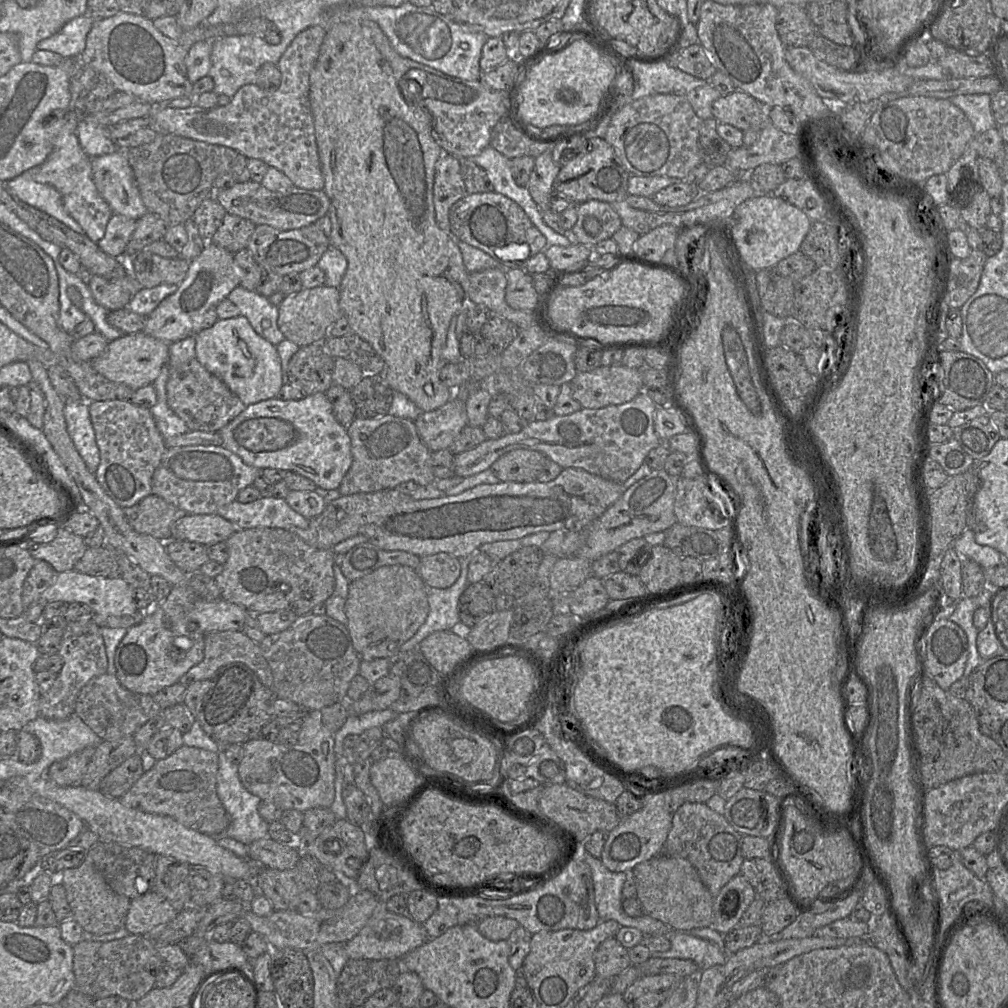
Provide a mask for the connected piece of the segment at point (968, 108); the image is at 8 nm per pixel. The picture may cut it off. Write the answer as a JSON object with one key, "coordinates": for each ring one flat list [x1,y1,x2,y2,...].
{"coordinates":[[958,95,948,99,964,112,971,122,975,134,981,134,997,127,991,110,991,95]]}

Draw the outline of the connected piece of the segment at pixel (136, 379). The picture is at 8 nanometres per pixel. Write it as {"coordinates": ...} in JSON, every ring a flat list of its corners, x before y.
{"coordinates":[[144,332,124,334,118,339,109,341,104,352,90,363,106,379,125,384,133,390,137,390,145,385,153,384,162,367,168,364,169,344]]}

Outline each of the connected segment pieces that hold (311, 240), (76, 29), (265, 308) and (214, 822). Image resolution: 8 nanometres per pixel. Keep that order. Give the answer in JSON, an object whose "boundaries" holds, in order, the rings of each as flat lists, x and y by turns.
{"boundaries":[[[315,223,288,231,278,230,268,225,257,225,249,238,247,249,263,272,286,276,299,274,315,266,329,245,329,238]],[[86,13,67,22,57,33,41,40,38,50,48,50,64,58,79,58,86,46,86,38,94,18]],[[239,285,227,298,238,307,240,315,247,318,259,336,274,346,286,339,277,326,278,306,270,303,267,297]],[[184,745,166,759,157,760,153,768,144,772,120,800,132,808,147,813,170,816,198,832,217,836,225,832,231,824,231,817,217,793,218,771,218,753]]]}

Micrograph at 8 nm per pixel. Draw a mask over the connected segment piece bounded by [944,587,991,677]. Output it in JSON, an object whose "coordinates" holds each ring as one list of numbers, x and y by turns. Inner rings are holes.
{"coordinates":[[990,587,985,588,975,597,961,597,958,601,952,601,947,595,944,596,949,604,946,618,959,625,967,635,968,659,963,677,969,677,971,672,986,660,978,652,977,636,979,631,973,624,973,613,989,602,990,589]]}

